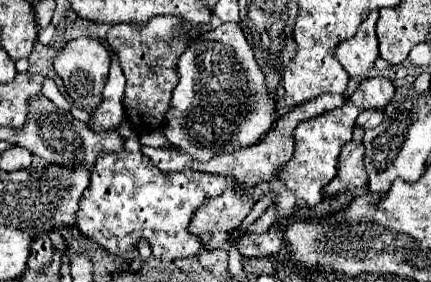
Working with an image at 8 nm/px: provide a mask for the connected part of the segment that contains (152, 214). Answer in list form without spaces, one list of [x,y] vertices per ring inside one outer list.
[[[102,153],[96,159],[90,185],[80,203],[78,229],[112,255],[124,259],[126,253],[132,255],[136,251],[140,239],[152,243],[156,259],[176,261],[192,257],[202,249],[202,241],[186,231],[194,211],[206,203],[208,197],[220,195],[228,187],[234,187],[232,179],[212,173],[162,173],[142,153]]]

